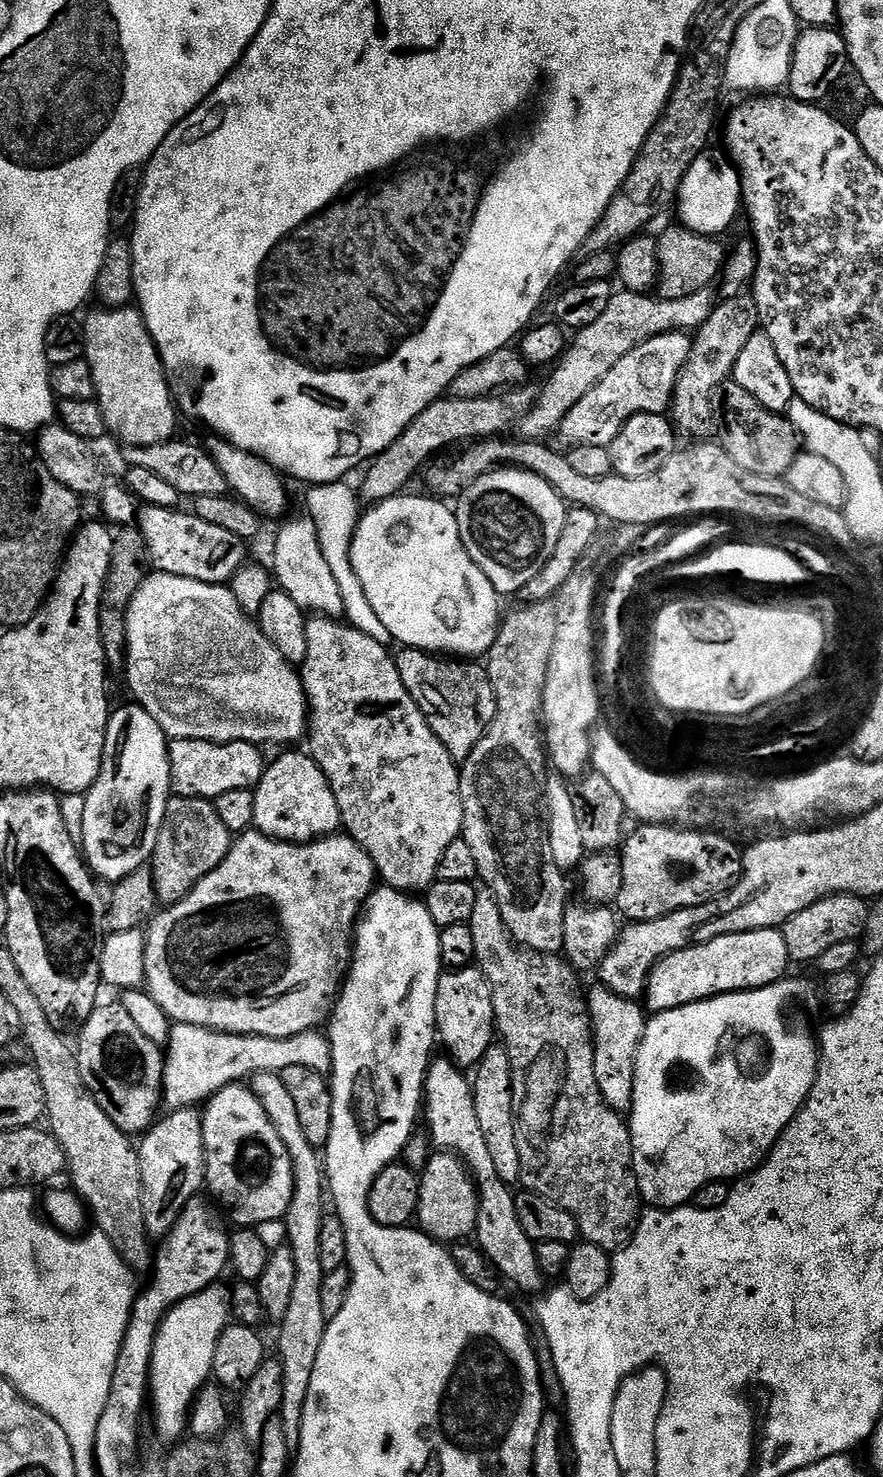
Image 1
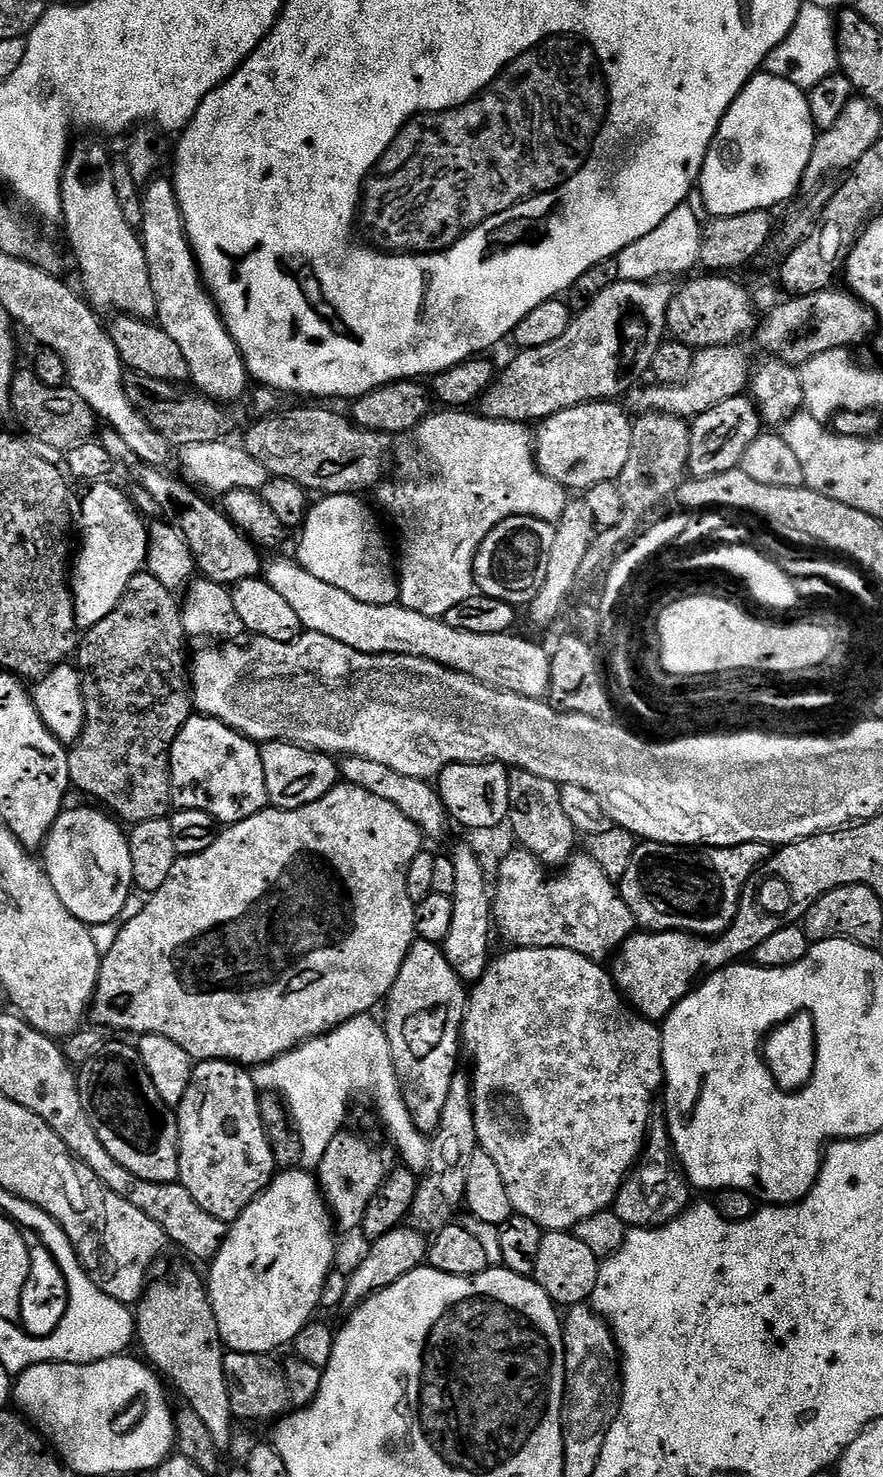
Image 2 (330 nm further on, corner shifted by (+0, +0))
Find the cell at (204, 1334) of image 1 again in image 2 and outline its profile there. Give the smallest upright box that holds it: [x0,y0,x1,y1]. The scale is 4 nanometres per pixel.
[206,1170,336,1354]

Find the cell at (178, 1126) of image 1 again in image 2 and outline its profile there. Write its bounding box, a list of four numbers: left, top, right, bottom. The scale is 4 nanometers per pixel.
[135,1268,234,1450]

